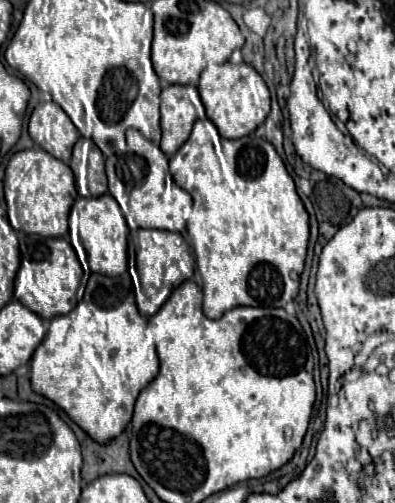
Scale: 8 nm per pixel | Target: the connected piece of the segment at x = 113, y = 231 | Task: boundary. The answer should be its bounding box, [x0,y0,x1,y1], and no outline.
[73,195,129,295]

